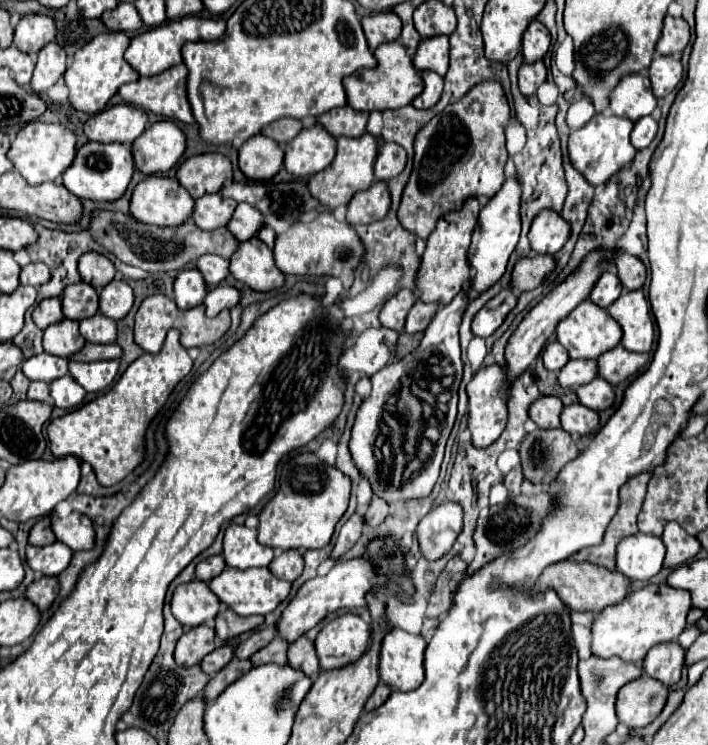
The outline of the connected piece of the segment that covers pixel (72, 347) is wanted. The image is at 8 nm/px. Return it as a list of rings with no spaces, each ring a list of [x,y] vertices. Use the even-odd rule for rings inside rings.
[[[60,320],[56,324],[50,324],[44,330],[44,350],[54,356],[68,358],[70,354],[76,354],[84,346],[84,338],[78,332],[76,320]]]

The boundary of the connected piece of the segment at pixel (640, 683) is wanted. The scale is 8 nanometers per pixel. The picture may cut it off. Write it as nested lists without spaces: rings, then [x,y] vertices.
[[[642,676],[634,682],[628,682],[618,692],[618,720],[624,722],[628,728],[648,726],[662,712],[666,698],[668,688],[650,676]]]

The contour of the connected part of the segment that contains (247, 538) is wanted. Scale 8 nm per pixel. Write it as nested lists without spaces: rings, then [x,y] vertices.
[[[230,524],[224,532],[224,560],[232,568],[252,568],[252,566],[268,566],[274,558],[274,550],[262,546],[256,540],[256,530],[246,526]]]

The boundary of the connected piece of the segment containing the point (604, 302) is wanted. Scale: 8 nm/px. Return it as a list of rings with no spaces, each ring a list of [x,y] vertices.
[[[604,272],[594,290],[590,292],[590,300],[594,304],[598,304],[600,308],[608,308],[612,302],[616,302],[616,298],[622,294],[622,284],[620,284],[620,278],[612,272]]]

